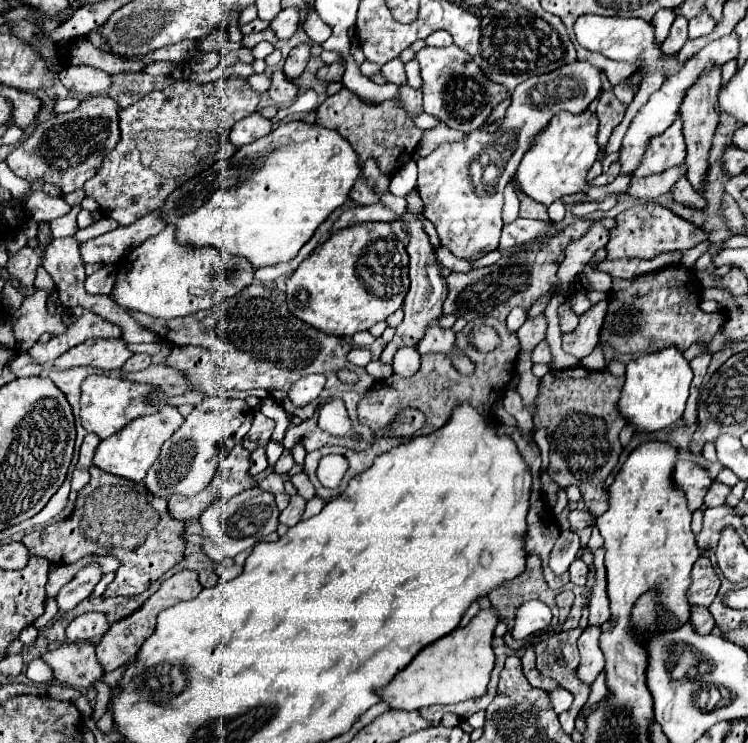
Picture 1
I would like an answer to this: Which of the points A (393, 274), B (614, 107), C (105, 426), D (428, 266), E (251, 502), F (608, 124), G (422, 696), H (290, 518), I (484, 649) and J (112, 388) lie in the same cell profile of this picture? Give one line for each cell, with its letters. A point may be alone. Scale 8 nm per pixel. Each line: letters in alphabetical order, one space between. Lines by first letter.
A
B F
C J
D
E
G I
H

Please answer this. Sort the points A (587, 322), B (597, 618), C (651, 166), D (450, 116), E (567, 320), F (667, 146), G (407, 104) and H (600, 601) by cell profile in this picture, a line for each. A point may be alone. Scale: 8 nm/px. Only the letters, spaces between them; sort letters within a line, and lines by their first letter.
A
B H
C F
D
E
G

